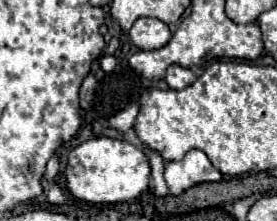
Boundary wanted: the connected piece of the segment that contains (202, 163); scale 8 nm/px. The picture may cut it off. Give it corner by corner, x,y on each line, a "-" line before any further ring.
191,150
185,154
183,160
165,164
165,180
167,180
169,192
173,196
181,196
185,190
201,182
219,182
221,172
213,168
205,152

